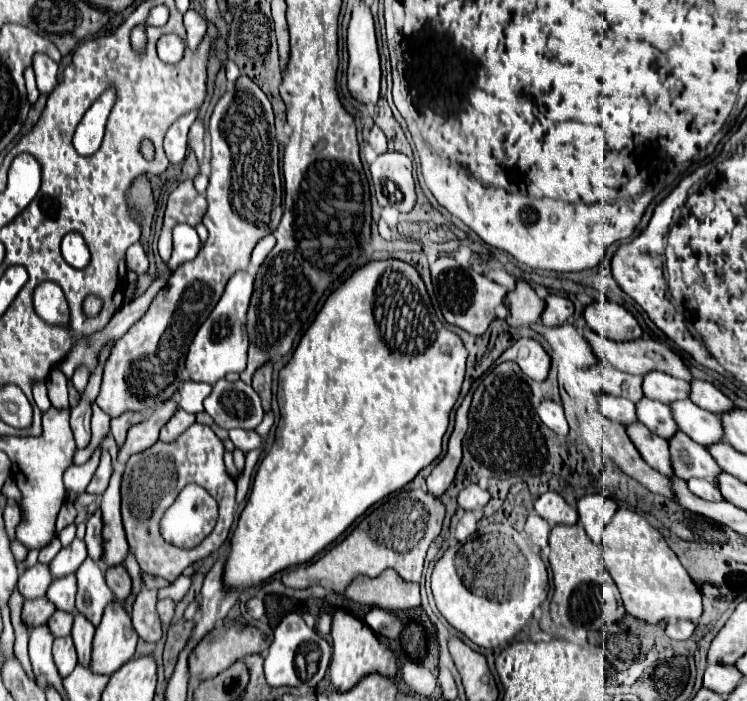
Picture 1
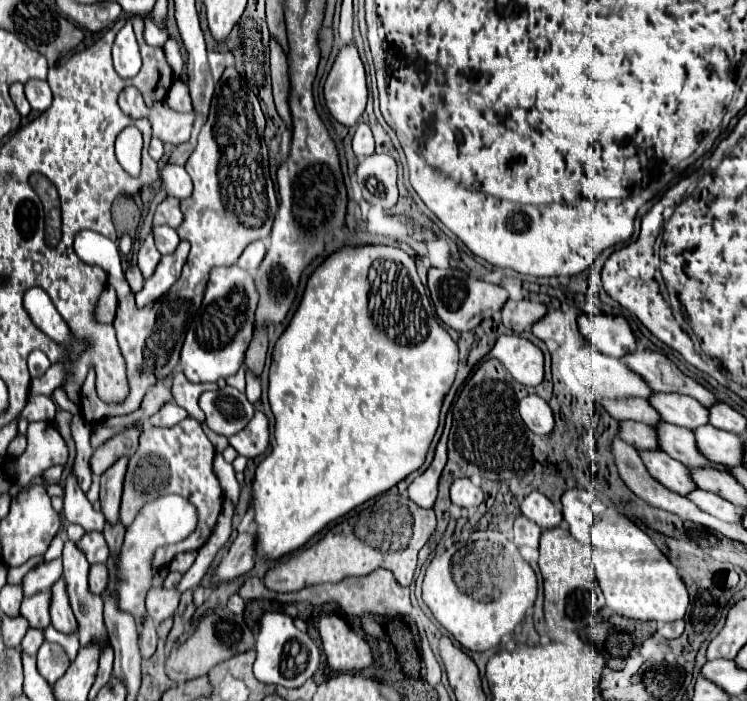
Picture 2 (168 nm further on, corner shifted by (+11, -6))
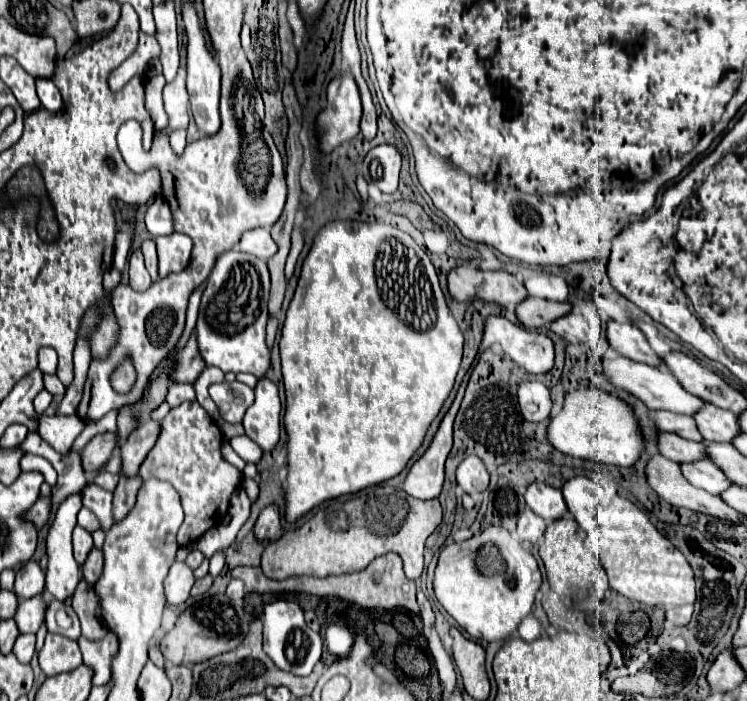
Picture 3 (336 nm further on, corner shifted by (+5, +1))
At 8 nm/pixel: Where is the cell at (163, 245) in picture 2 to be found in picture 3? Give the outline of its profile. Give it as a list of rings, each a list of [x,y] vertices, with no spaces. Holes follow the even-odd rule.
[[[157,195],[155,201],[153,201],[153,205],[147,209],[145,223],[147,223],[147,229],[149,229],[149,233],[153,237],[161,237],[161,235],[175,233],[171,209],[167,207],[167,203],[165,203],[165,199],[161,195]]]

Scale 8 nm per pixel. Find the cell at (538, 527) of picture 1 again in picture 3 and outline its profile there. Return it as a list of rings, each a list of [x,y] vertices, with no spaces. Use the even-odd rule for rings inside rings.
[[[525,509],[519,517],[519,523],[517,523],[517,535],[523,539],[523,541],[529,541],[529,543],[537,543],[543,533],[545,533],[545,521],[535,515],[531,509]]]

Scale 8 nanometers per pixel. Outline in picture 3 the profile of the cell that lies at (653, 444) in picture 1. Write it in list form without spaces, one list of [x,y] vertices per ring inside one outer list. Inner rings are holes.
[[[701,459],[699,463],[683,463],[679,467],[683,471],[683,477],[703,491],[721,493],[731,485],[731,481],[721,473],[721,469],[707,459]]]

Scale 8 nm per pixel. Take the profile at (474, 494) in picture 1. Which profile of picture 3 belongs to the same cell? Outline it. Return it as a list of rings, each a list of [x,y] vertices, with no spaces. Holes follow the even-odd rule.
[[[471,455],[457,467],[457,485],[469,495],[487,489],[489,473],[479,457]]]

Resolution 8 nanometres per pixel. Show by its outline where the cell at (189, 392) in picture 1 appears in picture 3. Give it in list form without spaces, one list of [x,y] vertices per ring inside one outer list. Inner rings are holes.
[[[205,367],[203,373],[197,377],[197,381],[193,383],[195,393],[197,393],[197,401],[205,407],[205,411],[209,413],[209,417],[211,417],[213,421],[219,419],[219,413],[217,413],[217,405],[209,399],[207,387],[209,387],[211,383],[219,383],[219,381],[223,381],[223,373],[221,373],[219,369],[215,369],[215,367]]]

